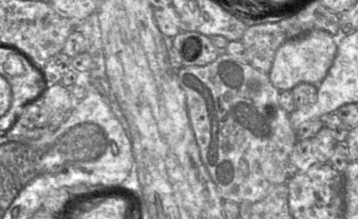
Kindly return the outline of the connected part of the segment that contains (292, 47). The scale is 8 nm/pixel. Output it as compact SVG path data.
M313 31L283 43L276 51L268 73L274 87L280 91L291 91L301 83L318 85L327 75L338 48L338 35L326 31Z

